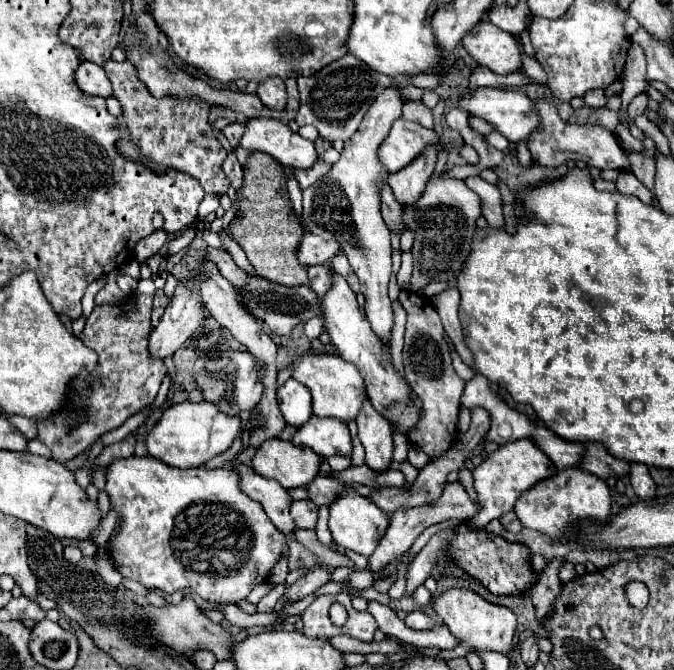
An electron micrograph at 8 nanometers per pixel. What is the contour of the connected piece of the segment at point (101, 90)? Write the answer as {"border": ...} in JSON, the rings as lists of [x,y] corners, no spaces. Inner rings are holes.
{"border":[[[81,62],[77,66],[75,84],[79,86],[79,90],[83,90],[83,94],[91,94],[91,96],[107,98],[113,92],[111,82],[105,76],[105,70],[97,64],[91,64],[91,62]]]}

